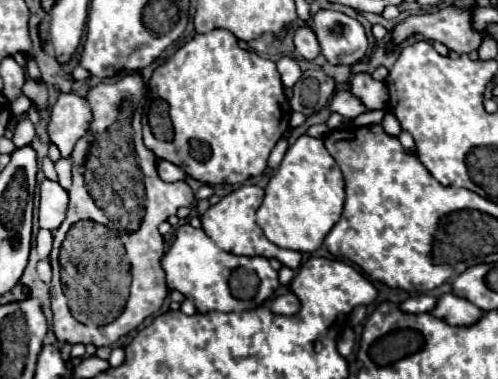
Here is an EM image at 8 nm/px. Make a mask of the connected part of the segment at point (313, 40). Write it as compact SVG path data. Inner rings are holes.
M302 26L302 28L296 30L294 46L296 46L296 50L298 50L306 60L314 60L314 58L320 54L318 38L316 38L316 34L314 34L308 26Z

